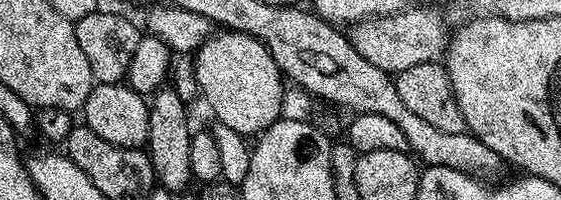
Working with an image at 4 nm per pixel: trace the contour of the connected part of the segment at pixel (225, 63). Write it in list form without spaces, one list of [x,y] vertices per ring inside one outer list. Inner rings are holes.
[[[214,32],[194,52],[192,67],[198,80],[200,98],[212,109],[219,125],[234,128],[234,132],[245,136],[259,136],[281,117],[280,109],[284,106],[286,82],[278,64],[274,64],[274,56],[270,56],[270,52],[254,36],[235,32]]]

